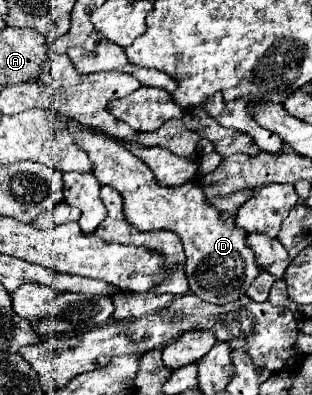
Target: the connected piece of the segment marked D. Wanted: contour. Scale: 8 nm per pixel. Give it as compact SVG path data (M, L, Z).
M77 132L77 144L87 150L95 166L97 180L105 186L115 188L123 196L125 218L131 226L141 232L171 230L181 238L187 256L185 276L193 294L205 302L227 304L247 292L249 284L253 284L253 280L263 270L255 262L253 250L245 244L247 232L235 226L235 216L221 218L221 212L205 202L203 190L197 182L183 184L179 188L159 186L145 162L123 148L123 144L117 144L117 140L109 140L101 134Z

